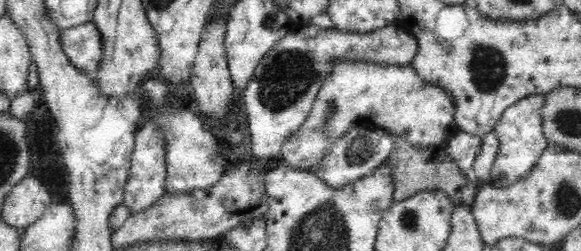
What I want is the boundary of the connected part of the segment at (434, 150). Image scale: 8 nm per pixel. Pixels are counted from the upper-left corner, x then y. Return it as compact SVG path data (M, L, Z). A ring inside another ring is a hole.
M390 134L390 137L394 145L388 158L393 169L394 201L410 199L422 190L440 189L452 199L454 204L468 205L471 208L480 185L475 180L470 180L468 176L462 175L458 163L446 153L446 144L412 146L406 142L407 138L398 138L395 134Z

